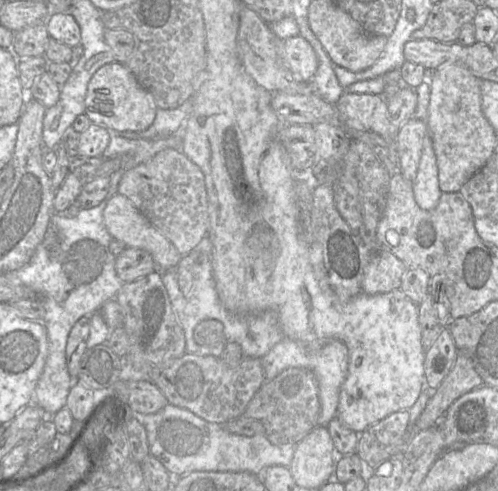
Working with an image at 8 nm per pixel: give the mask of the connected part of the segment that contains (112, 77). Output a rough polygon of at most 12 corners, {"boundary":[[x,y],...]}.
{"boundary":[[122,63],[91,78],[85,112],[115,131],[143,131],[158,106]]}

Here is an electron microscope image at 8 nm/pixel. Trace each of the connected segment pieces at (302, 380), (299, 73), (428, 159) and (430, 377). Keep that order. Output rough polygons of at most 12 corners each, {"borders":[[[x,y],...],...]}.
{"borders":[[[312,371],[265,381],[243,416],[276,446],[298,444],[318,426]],[[298,35],[282,40],[283,62],[295,78],[311,81],[318,60]],[[431,137],[423,140],[412,184],[423,210],[439,203],[438,168]],[[445,329],[425,352],[424,372],[436,390],[458,350]]]}

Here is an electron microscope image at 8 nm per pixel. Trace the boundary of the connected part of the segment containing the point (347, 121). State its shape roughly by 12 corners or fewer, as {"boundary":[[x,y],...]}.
{"boundary":[[345,91],[335,107],[349,132],[396,143],[387,101]]}

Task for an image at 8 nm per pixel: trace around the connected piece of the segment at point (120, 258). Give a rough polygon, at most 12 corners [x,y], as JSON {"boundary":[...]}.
{"boundary":[[127,247],[116,256],[123,283],[157,270],[148,251]]}

